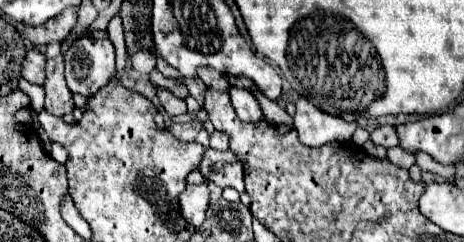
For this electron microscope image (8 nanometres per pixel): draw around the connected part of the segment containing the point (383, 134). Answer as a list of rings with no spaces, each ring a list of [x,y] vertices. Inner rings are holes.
[[[381,126],[381,128],[375,128],[371,132],[371,140],[375,144],[381,144],[385,148],[391,148],[391,146],[397,146],[399,144],[399,138],[397,138],[397,132],[393,126]]]

